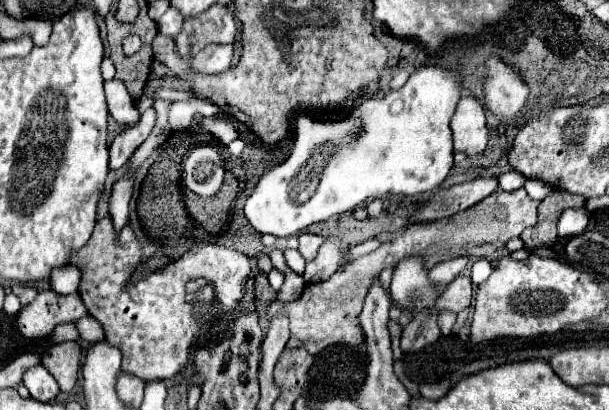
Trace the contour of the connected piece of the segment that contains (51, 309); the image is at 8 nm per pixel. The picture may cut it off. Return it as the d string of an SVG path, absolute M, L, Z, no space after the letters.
M42 290L38 296L22 308L22 318L18 314L16 324L26 338L44 338L54 326L64 322L76 322L86 316L84 302L78 294L56 296L52 290Z

